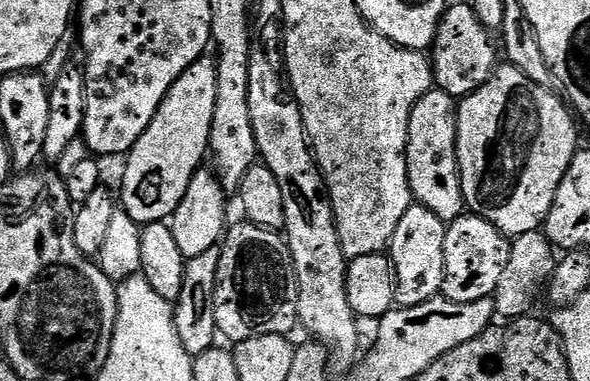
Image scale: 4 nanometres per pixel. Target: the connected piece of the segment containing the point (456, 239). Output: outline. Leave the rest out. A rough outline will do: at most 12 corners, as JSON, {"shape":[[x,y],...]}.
{"shape":[[477,214],[449,223],[441,297],[491,297],[511,239]]}

